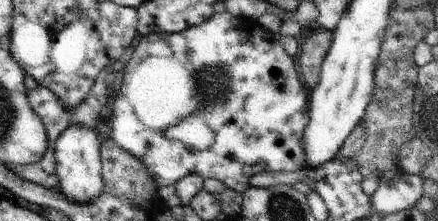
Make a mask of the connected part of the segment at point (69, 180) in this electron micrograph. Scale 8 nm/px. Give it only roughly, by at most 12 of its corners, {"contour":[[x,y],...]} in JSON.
{"contour":[[69,126],[55,142],[57,190],[93,203],[104,190],[101,137]]}

